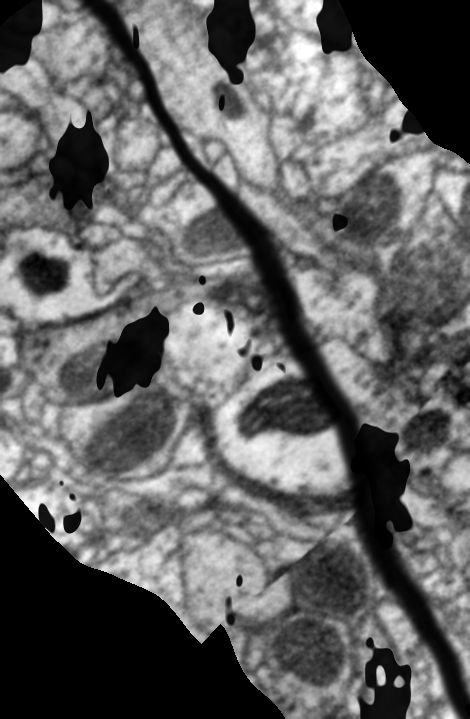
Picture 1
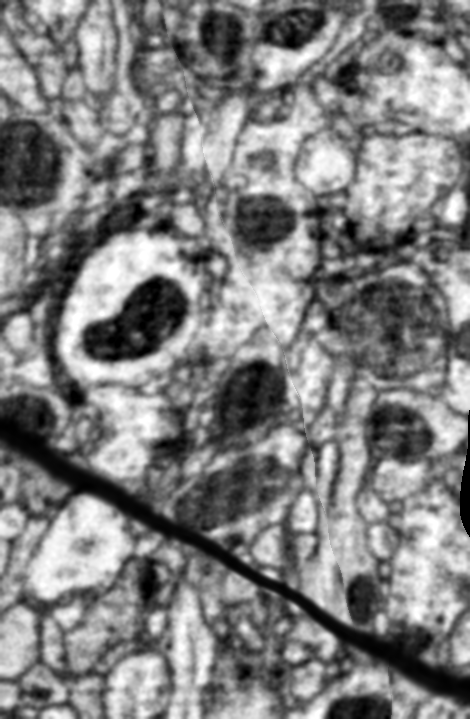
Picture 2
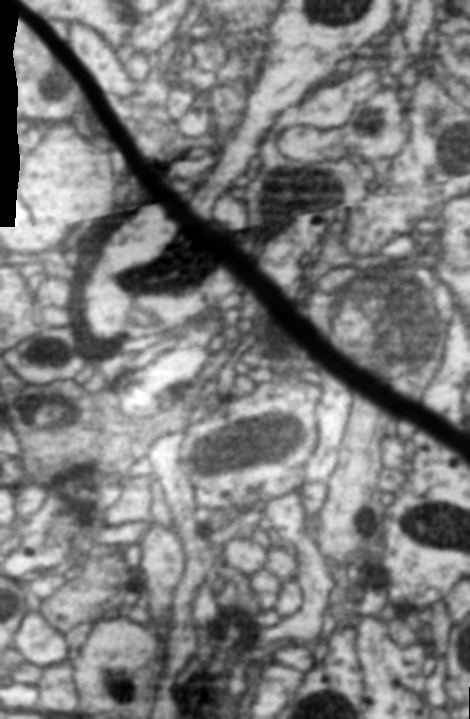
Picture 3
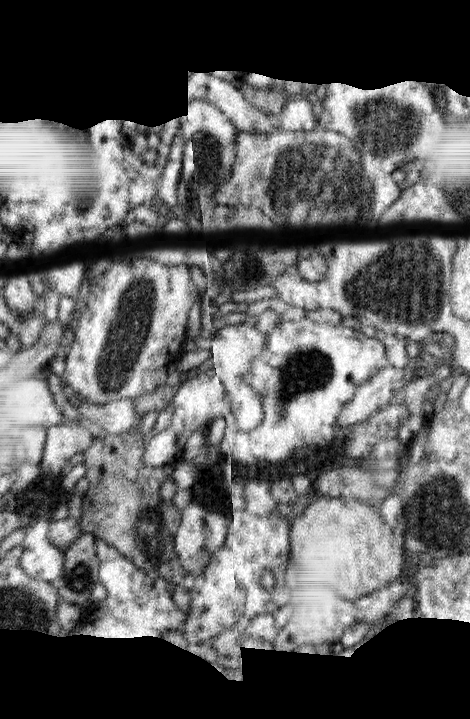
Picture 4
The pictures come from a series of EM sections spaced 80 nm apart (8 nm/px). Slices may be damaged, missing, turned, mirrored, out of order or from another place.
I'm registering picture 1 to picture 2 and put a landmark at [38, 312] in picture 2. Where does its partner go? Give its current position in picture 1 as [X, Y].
[220, 491]

